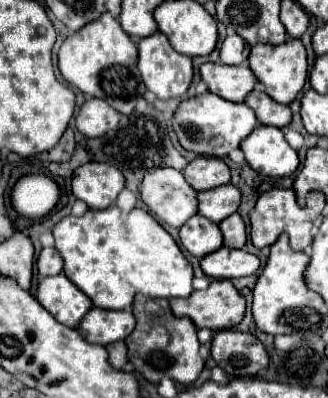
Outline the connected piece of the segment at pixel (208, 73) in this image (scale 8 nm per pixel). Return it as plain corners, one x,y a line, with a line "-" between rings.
203,63
199,71
211,93
233,103
243,103
245,95
257,83
257,77
251,73
247,63
239,67
229,67
223,63

